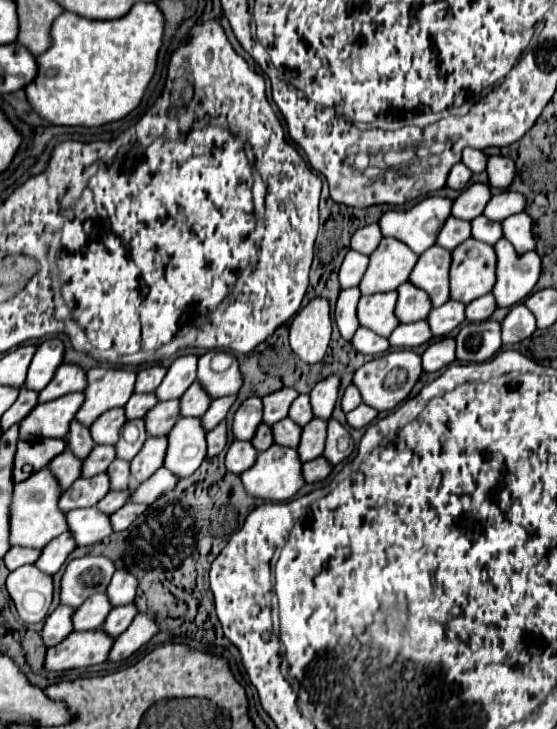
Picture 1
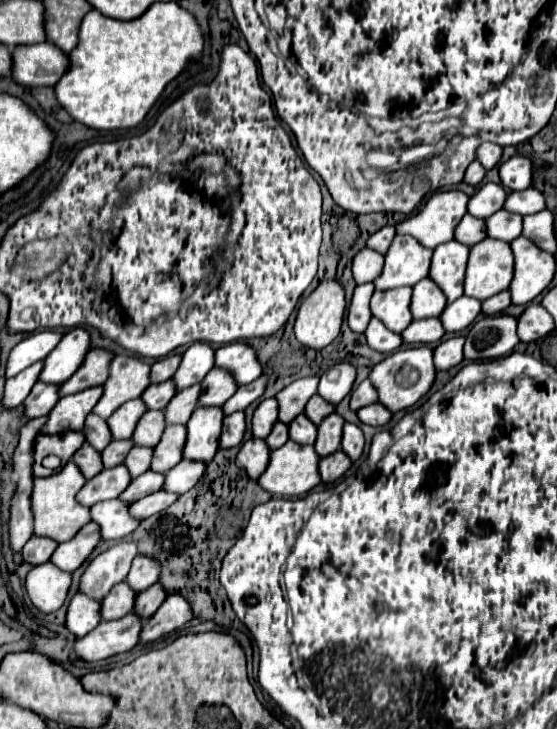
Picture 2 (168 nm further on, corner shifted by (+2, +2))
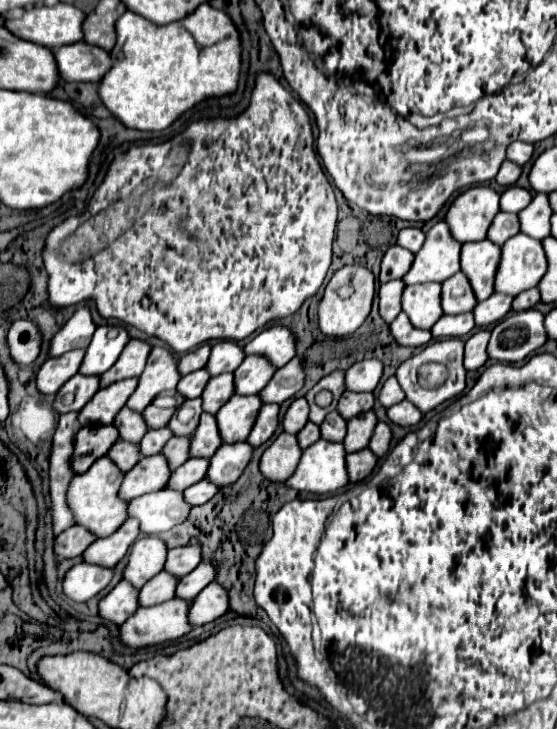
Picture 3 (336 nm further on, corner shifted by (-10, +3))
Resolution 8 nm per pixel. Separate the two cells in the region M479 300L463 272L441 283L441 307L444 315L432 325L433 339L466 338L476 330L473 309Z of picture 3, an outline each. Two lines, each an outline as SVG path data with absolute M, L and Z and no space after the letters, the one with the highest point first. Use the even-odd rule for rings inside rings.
M457 272L441 283L441 307L444 315L458 315L473 311L479 300L463 272Z
M473 311L458 315L442 315L436 324L432 325L433 339L466 338L476 330Z

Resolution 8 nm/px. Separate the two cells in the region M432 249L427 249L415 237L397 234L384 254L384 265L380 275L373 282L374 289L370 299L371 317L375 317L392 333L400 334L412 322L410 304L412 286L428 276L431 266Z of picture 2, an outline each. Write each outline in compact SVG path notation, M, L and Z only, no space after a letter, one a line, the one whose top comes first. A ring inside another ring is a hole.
M397 234L384 254L384 265L373 282L375 290L389 290L416 285L428 276L432 249L427 249L415 237Z
M412 286L375 290L370 299L371 317L375 317L392 333L400 334L412 322L410 314Z

